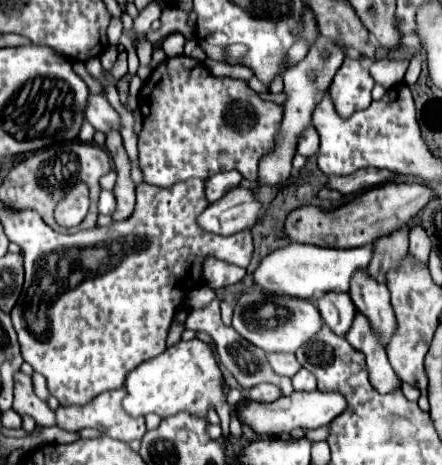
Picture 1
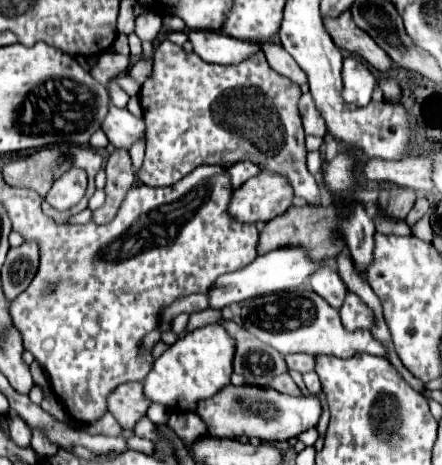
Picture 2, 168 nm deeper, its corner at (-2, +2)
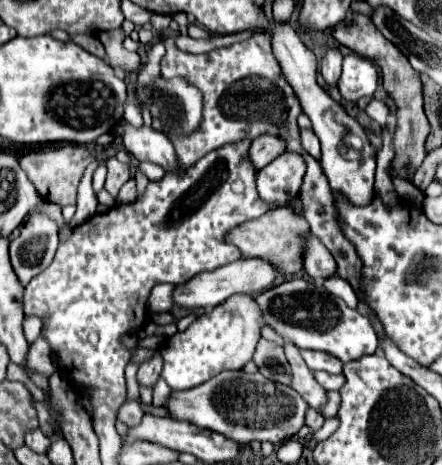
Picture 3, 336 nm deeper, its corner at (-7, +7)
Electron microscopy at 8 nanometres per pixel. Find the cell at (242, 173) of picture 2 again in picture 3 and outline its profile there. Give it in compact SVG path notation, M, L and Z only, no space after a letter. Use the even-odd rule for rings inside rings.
M260 137L260 141L252 141L248 159L256 171L266 167L270 161L274 161L280 153L284 153L284 145L276 141L276 137Z

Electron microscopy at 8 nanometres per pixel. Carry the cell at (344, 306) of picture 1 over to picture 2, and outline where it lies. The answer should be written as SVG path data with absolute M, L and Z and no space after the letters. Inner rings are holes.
M323 266L323 270L315 270L315 274L311 274L309 282L311 288L319 296L323 296L333 308L339 308L343 304L347 288L343 286L337 270L327 270L327 266Z

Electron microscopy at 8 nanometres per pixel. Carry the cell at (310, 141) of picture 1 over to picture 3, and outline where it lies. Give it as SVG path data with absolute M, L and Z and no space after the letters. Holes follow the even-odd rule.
M328 49L322 63L320 63L320 73L326 81L328 87L338 85L338 79L342 71L342 55L338 53L338 49Z

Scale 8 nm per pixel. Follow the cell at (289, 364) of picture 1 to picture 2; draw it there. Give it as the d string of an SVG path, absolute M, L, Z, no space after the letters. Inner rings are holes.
M289 354L285 356L285 362L289 370L297 370L301 374L315 370L315 356L311 354Z

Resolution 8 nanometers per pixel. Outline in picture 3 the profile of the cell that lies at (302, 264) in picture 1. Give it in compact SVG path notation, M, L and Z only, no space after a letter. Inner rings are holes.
M258 257L240 259L240 261L234 261L232 265L224 265L220 269L200 273L200 277L194 277L192 281L188 281L190 285L178 285L176 293L174 293L174 301L180 307L216 307L238 293L258 295L258 293L270 289L278 277L284 277L284 275L268 259L258 259Z

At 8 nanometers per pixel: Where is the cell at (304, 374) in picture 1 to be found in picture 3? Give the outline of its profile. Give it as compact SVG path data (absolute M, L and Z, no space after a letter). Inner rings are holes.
M314 371L314 379L316 379L326 391L330 391L330 389L340 389L340 387L344 385L344 377L342 377L342 375L330 375L330 373L326 373L326 371Z

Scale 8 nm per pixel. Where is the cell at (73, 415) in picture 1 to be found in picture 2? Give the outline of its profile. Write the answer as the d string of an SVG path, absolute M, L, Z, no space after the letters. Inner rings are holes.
M125 382L109 396L109 412L117 422L131 430L139 418L145 416L151 402L143 398L143 382Z

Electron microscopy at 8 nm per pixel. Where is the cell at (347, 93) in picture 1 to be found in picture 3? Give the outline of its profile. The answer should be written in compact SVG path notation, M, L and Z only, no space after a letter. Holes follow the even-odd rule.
M346 55L338 89L346 101L356 103L362 97L372 97L378 85L378 71L372 61L360 55Z

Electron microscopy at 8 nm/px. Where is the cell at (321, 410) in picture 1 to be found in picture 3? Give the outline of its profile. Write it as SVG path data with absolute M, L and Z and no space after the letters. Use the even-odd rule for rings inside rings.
M224 371L196 389L172 393L166 409L174 419L184 419L200 429L218 431L240 443L250 443L254 439L282 443L304 427L308 403L292 387L268 381L262 373L248 375L244 371Z

